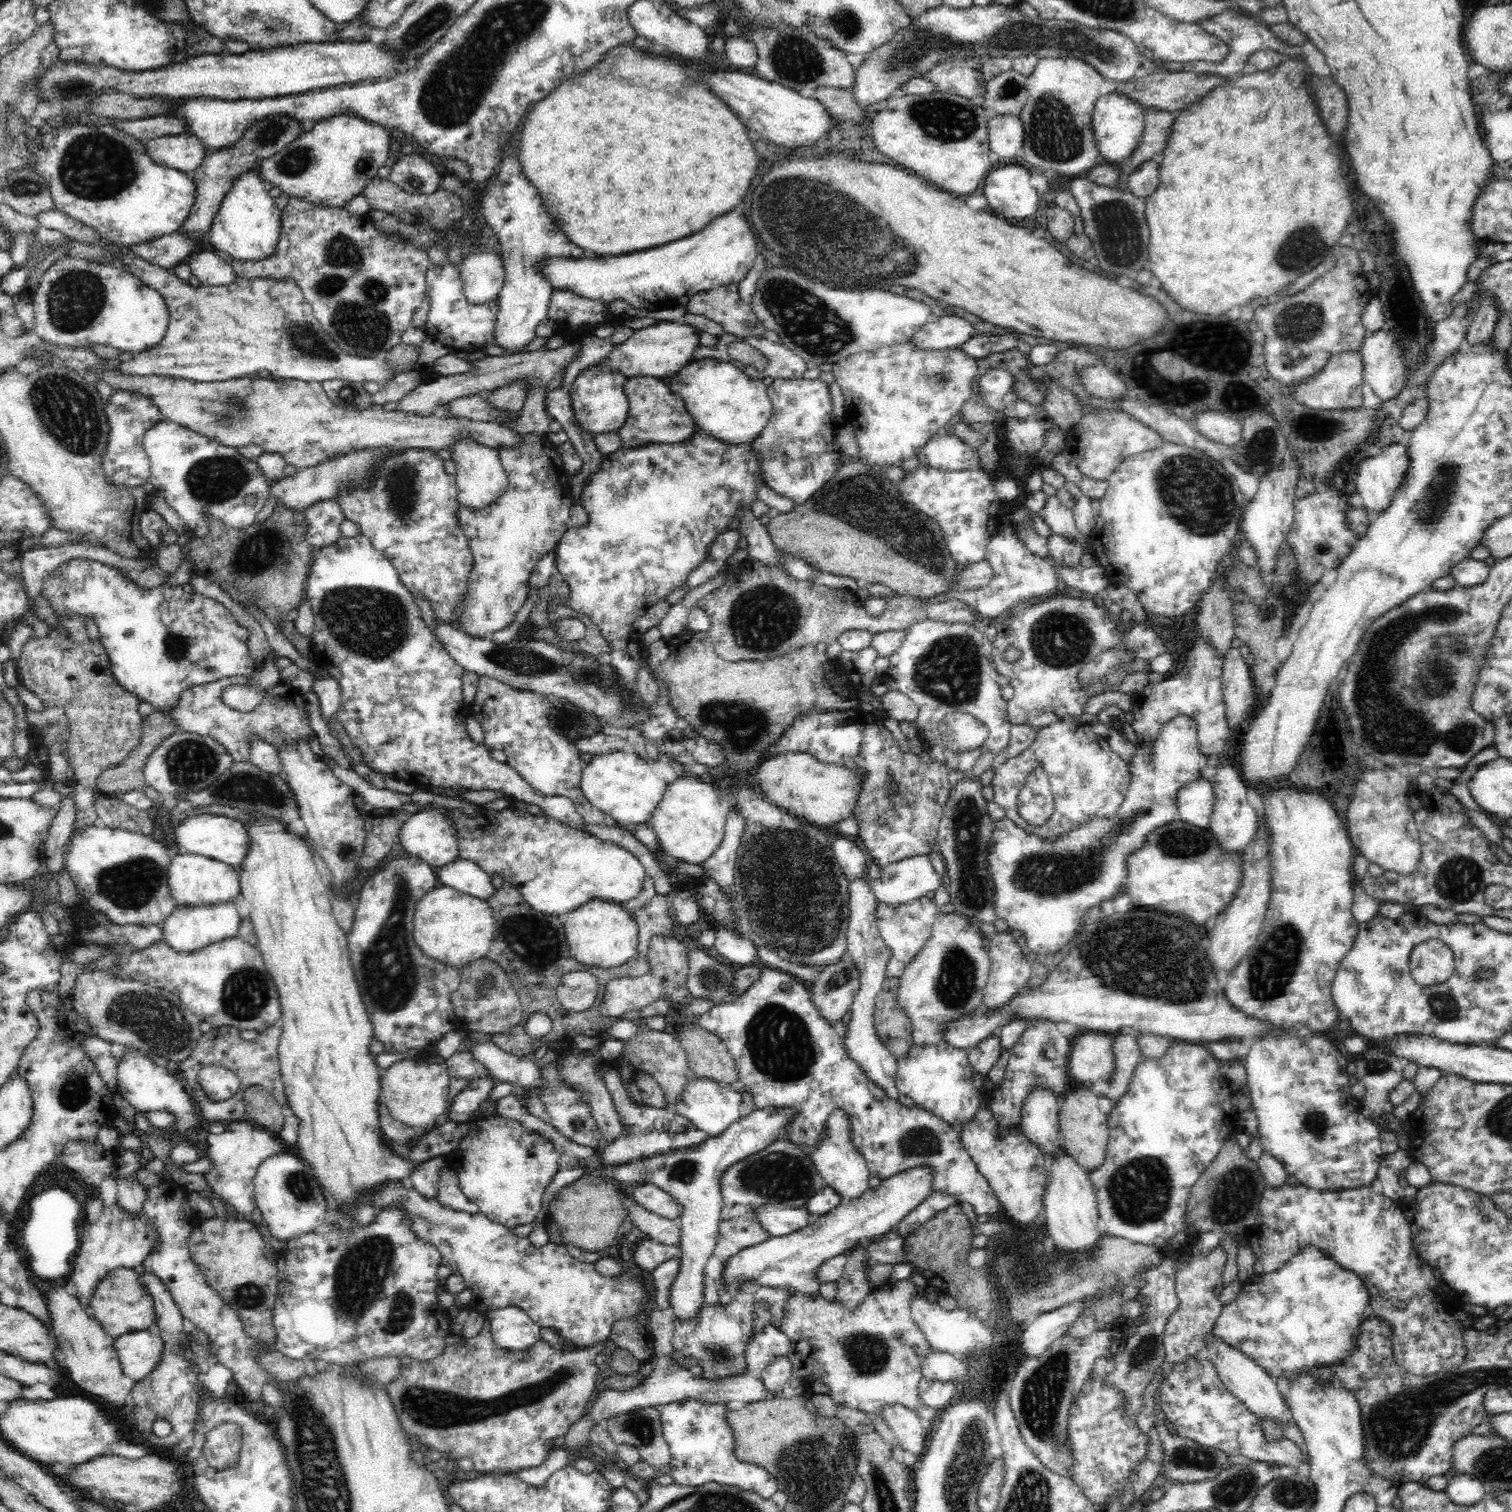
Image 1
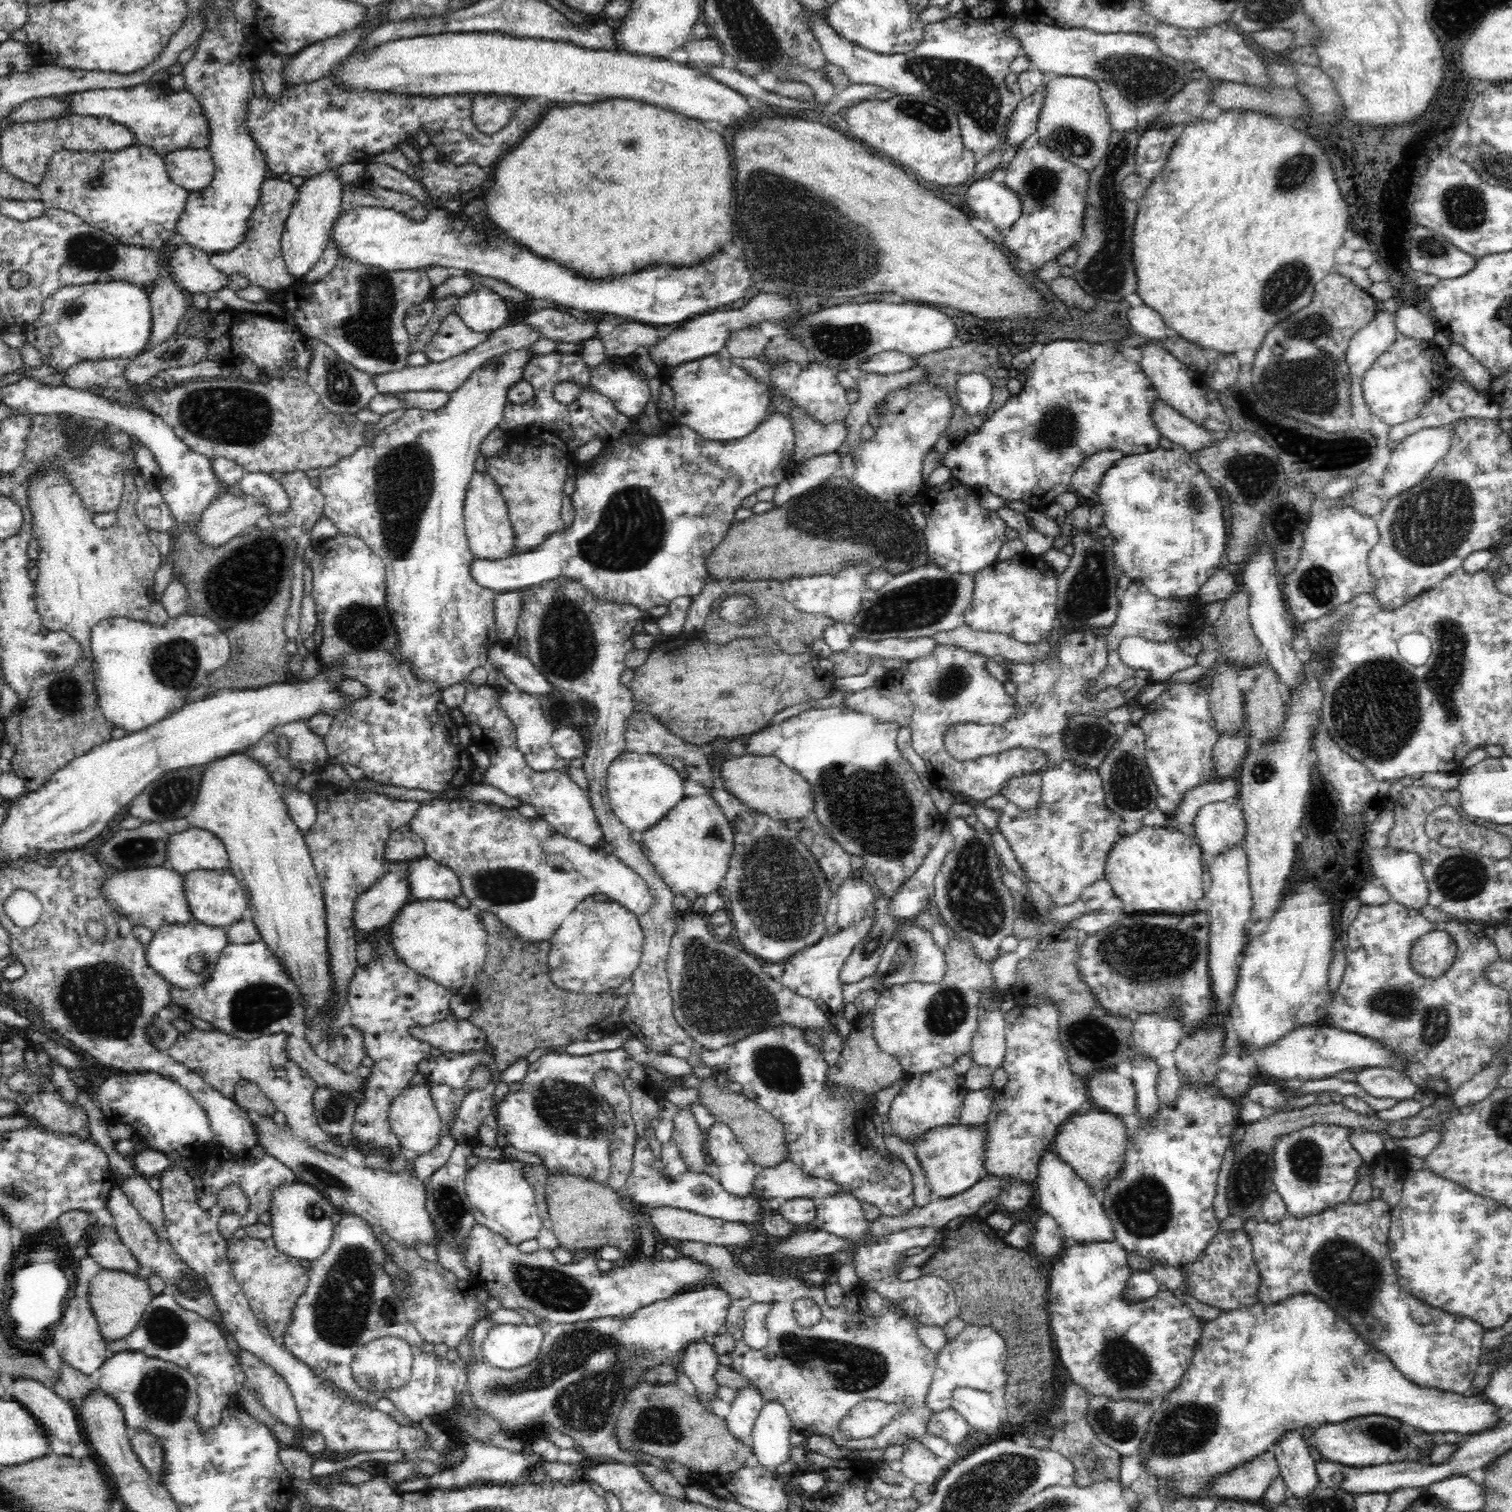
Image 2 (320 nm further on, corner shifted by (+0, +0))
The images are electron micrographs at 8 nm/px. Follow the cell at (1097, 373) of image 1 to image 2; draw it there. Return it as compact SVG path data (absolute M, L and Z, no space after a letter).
M1156 400L1154 403L1151 413L1154 426L1158 427L1162 436L1184 447L1184 450L1193 456L1194 452L1226 436L1226 433L1222 431L1208 431L1204 426L1195 424L1162 400Z

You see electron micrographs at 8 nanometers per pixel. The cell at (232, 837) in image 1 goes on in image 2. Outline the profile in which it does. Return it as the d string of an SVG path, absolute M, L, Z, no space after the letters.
M189 827L184 832L170 833L167 860L172 870L181 875L192 870L229 868L229 856L225 844L211 831L198 827Z

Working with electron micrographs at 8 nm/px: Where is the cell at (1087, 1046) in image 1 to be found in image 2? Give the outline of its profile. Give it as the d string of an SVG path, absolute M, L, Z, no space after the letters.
M1115 1068L1096 1070L1085 1081L1090 1105L1110 1114L1136 1114L1137 1092L1131 1078L1122 1077Z

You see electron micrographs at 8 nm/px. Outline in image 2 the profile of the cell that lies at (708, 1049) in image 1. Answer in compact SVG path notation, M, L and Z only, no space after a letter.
M713 1074L711 1077L702 1079L702 1084L697 1089L702 1105L708 1108L717 1121L724 1122L726 1126L731 1128L748 1153L749 1159L755 1165L776 1166L778 1162L784 1162L787 1159L784 1146L784 1125L769 1112L760 1108L746 1094L733 1093L719 1087L717 1085L718 1078L716 1074Z

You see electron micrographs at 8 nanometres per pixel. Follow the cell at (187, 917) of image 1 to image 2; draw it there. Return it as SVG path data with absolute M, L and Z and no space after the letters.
M174 922L161 926L146 945L146 960L171 986L193 988L206 982L213 974L214 966L227 944L227 934L222 926L206 926L204 923Z

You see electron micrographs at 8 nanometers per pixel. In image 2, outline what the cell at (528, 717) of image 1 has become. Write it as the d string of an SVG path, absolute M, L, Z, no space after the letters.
M464 682L465 698L461 704L466 723L472 722L480 726L482 736L477 741L478 745L490 755L490 765L485 771L485 783L496 786L512 798L518 798L523 803L535 806L537 817L551 825L551 831L566 838L576 839L586 846L600 848L599 844L604 839L604 834L587 790L577 786L566 771L538 772L526 765L524 754L517 746L518 732L505 712L498 704L498 697L508 688L495 687L488 684L476 686Z

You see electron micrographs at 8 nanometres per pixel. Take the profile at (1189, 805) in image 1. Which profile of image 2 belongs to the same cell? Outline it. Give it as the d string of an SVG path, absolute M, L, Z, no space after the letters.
M1236 801L1208 803L1200 807L1193 826L1204 853L1220 854L1222 850L1228 850L1228 846L1244 842L1244 812Z

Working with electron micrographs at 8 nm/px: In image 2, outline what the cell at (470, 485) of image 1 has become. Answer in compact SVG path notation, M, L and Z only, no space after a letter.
M485 471L474 472L464 500L464 522L467 541L474 559L492 560L510 557L513 550L513 530L509 520L508 503L495 479Z

